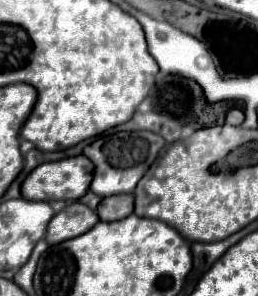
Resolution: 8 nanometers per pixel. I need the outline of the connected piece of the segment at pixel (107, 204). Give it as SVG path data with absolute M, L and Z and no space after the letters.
M117 194L117 196L107 196L101 200L97 206L97 214L101 220L111 222L111 220L121 220L133 212L133 194Z

